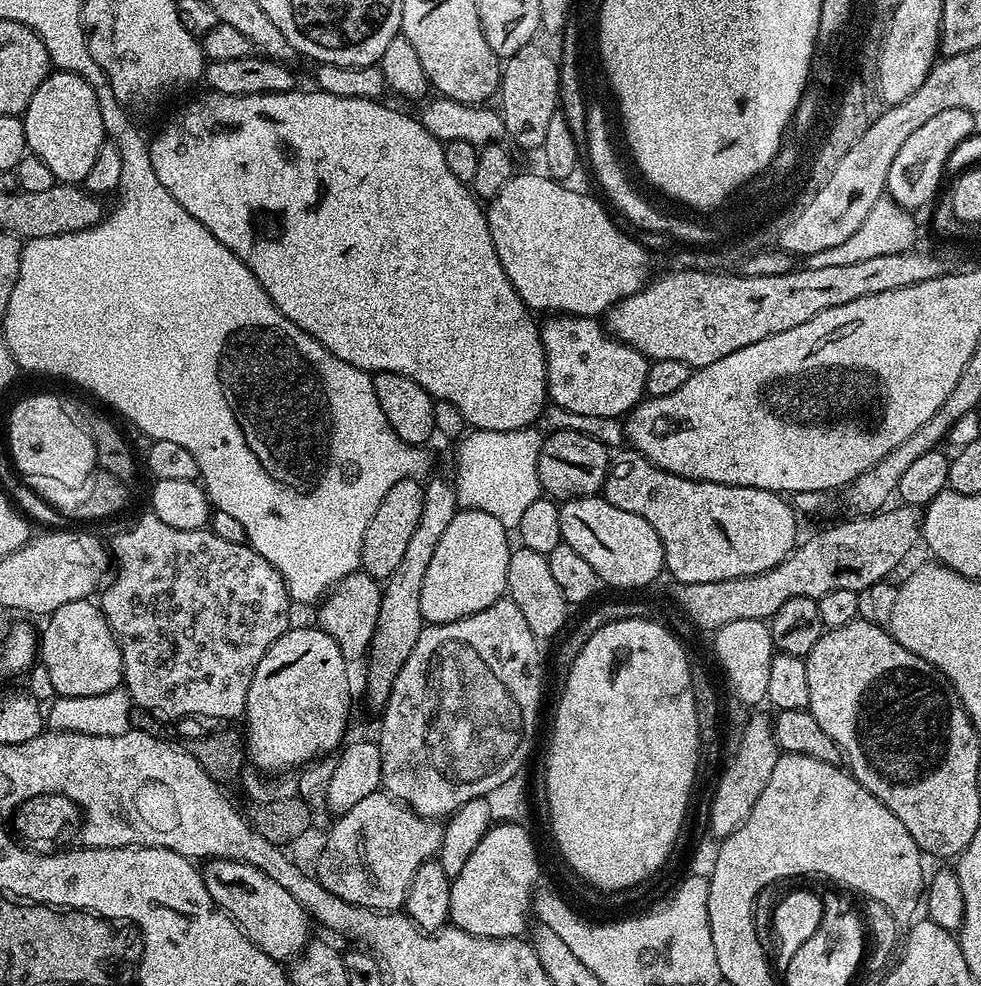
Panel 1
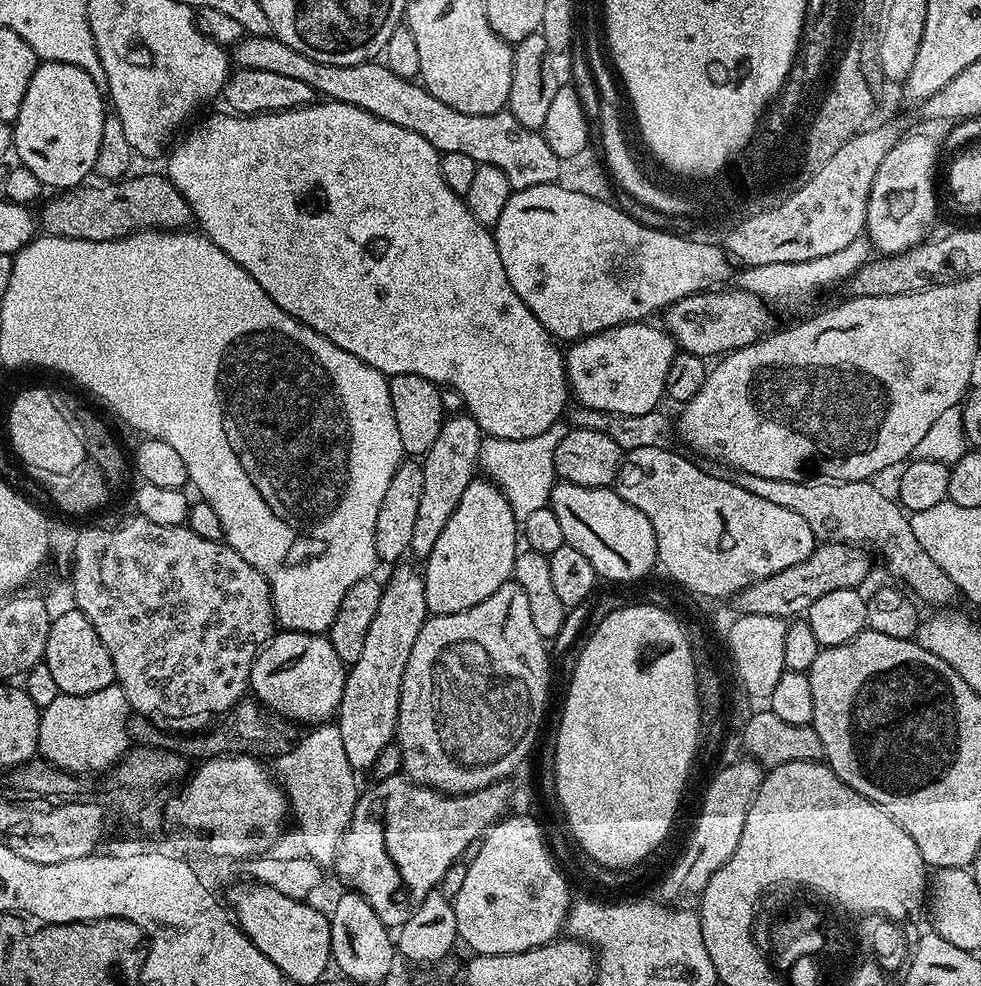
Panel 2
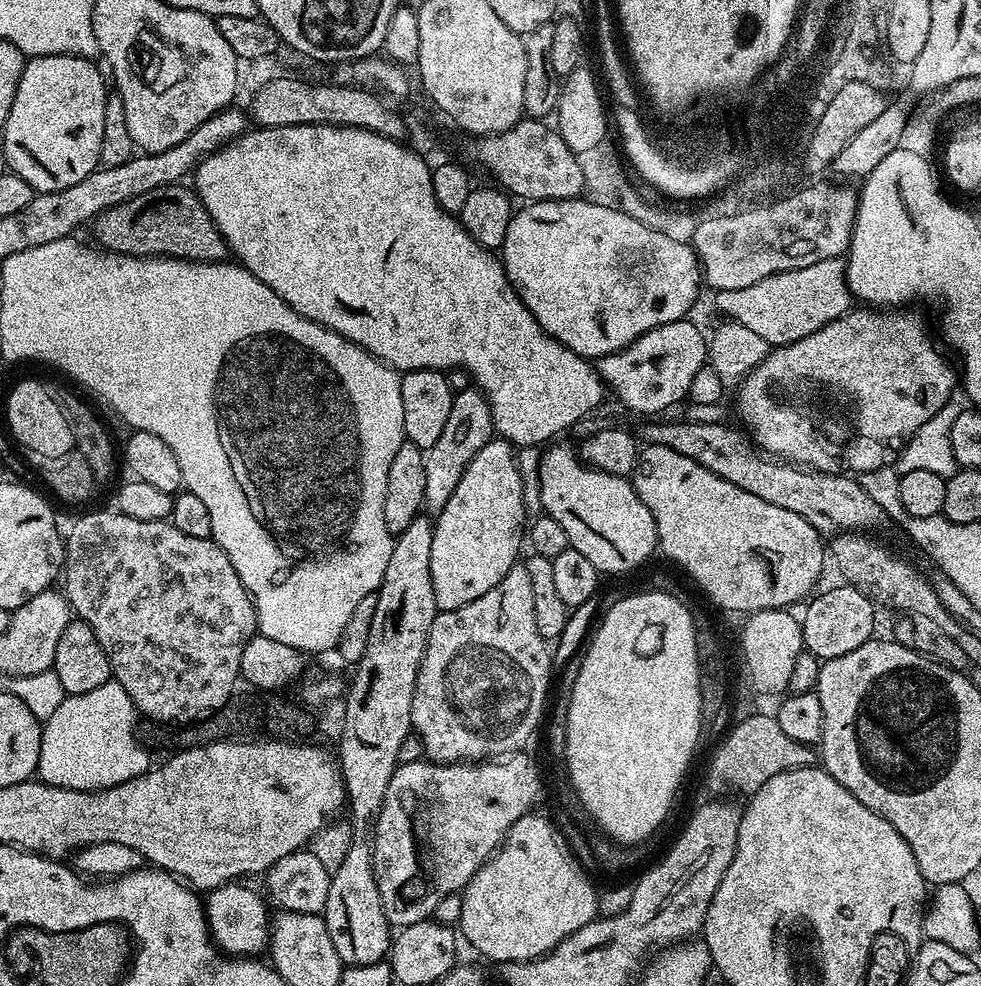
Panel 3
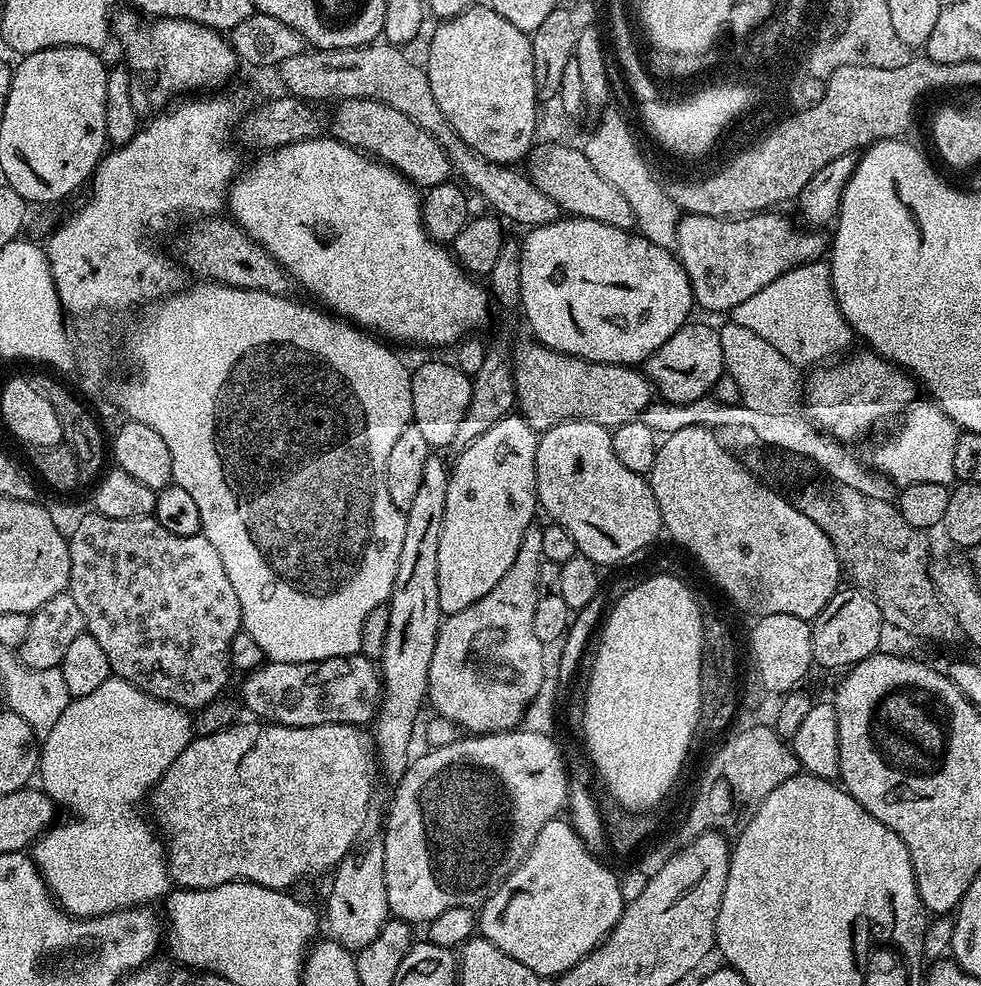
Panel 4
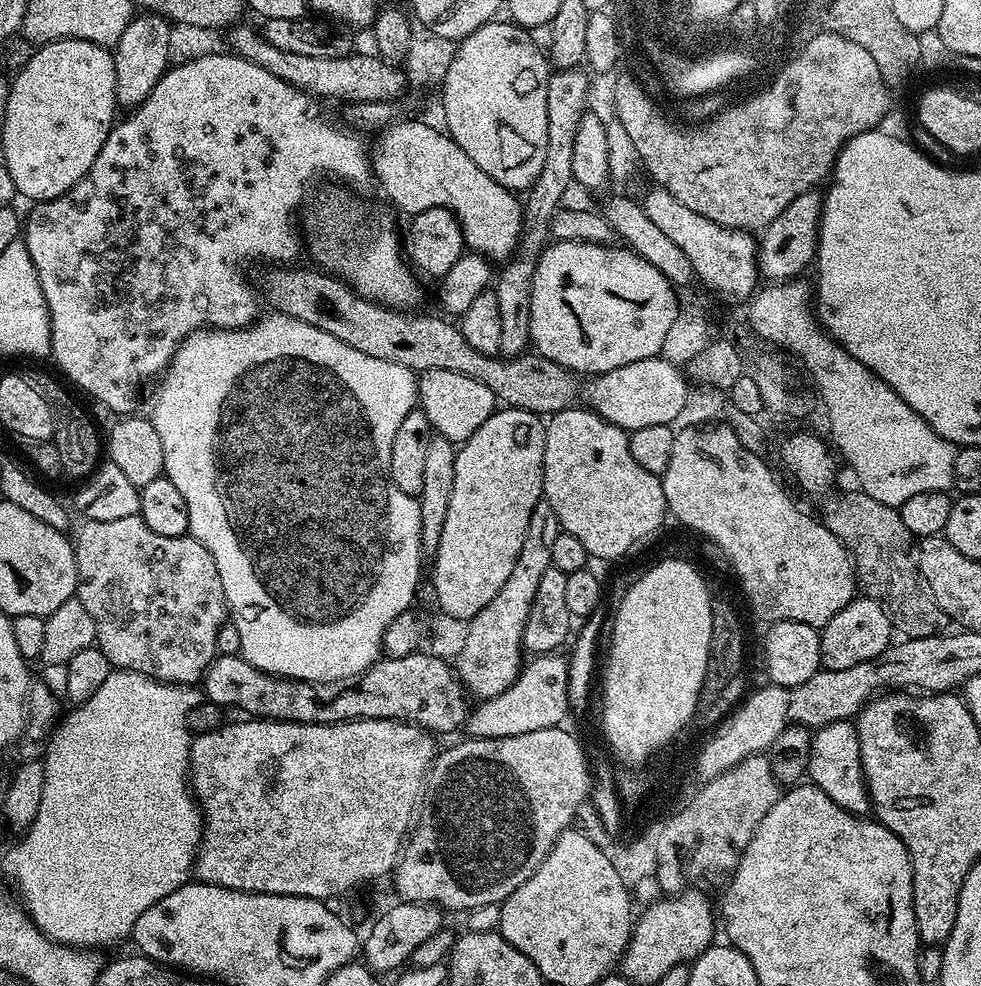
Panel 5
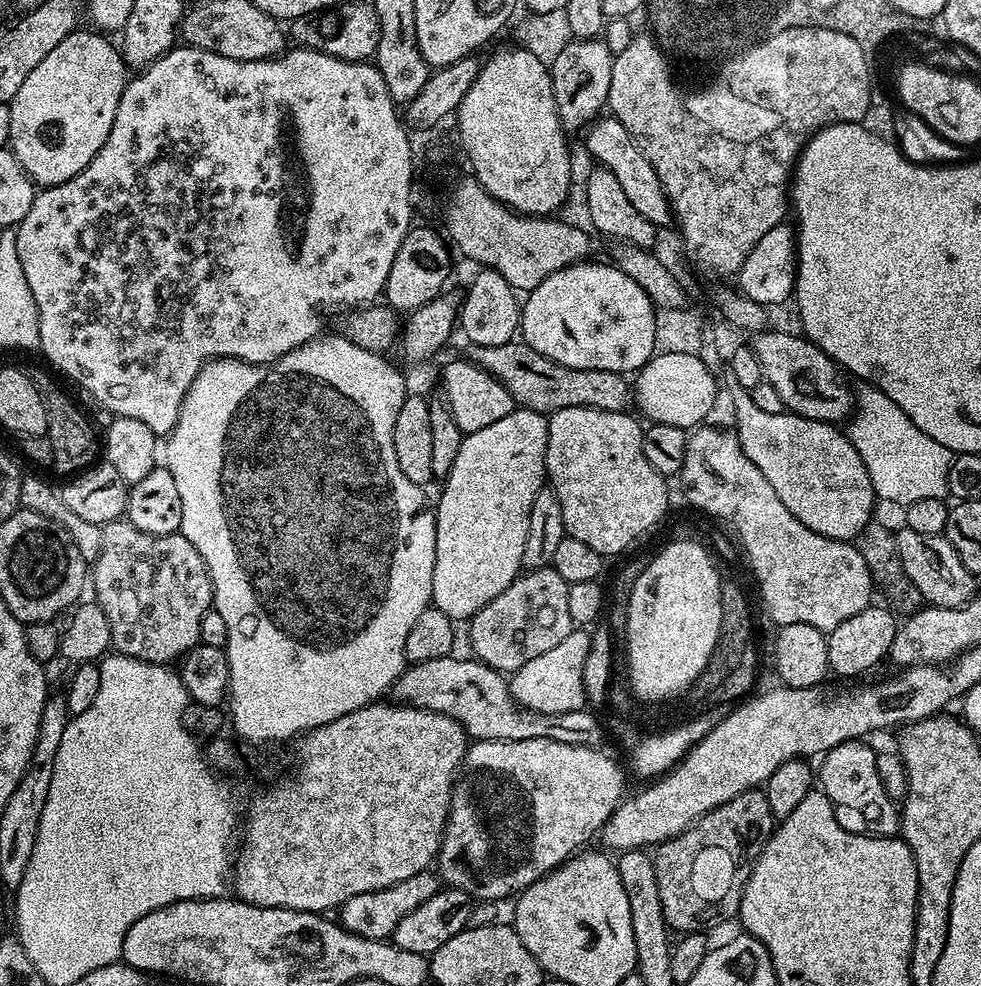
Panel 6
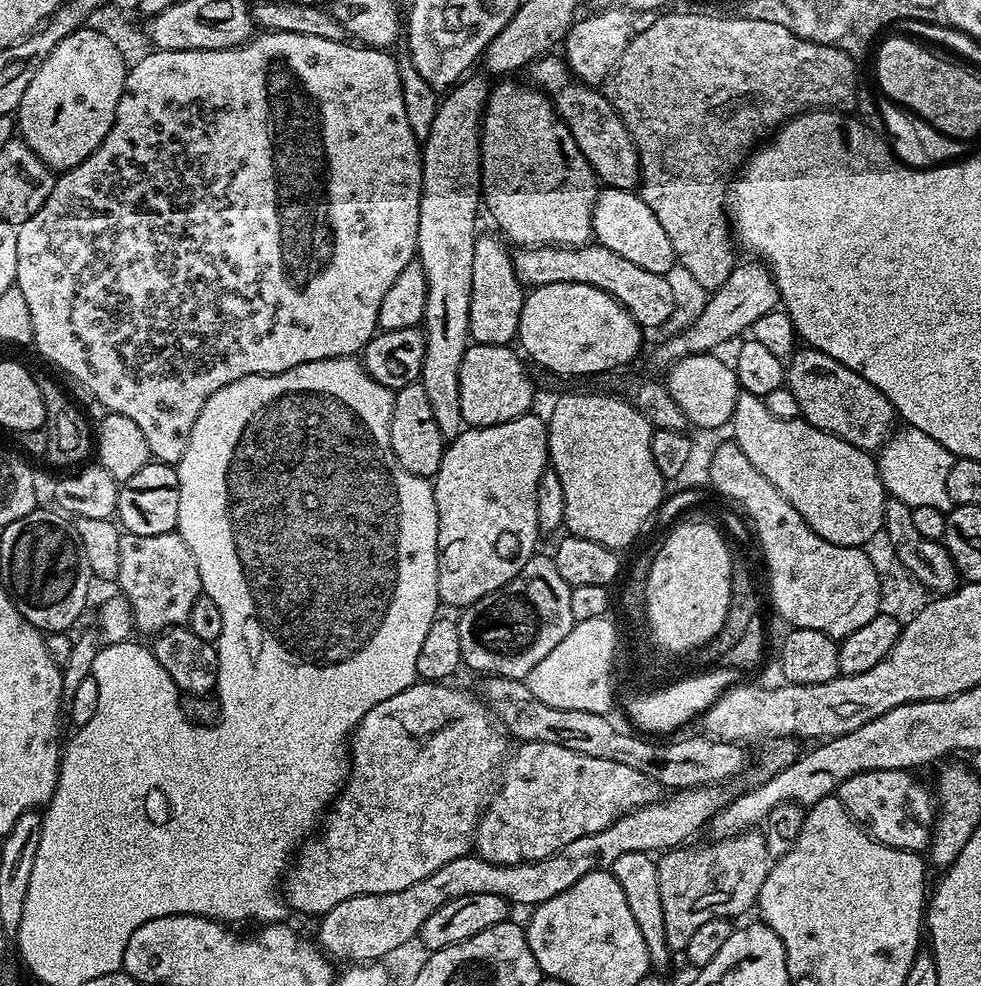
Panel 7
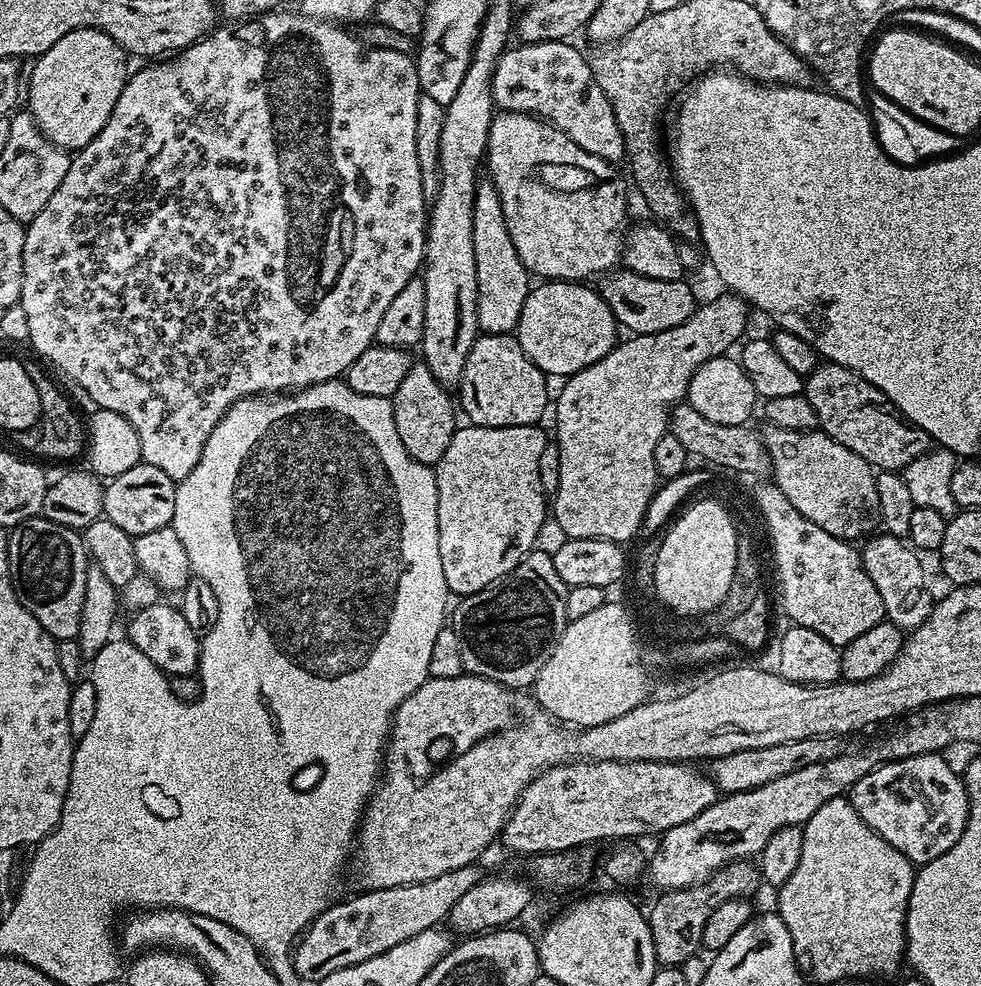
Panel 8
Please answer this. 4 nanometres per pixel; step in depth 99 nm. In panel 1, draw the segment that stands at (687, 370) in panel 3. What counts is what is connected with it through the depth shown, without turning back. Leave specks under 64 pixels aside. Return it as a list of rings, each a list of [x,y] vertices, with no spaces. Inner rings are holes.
[[[552,314],[545,320],[548,321],[539,325],[540,341],[546,358],[548,400],[555,407],[574,410],[574,414],[598,414],[624,418],[641,400],[645,399],[644,387],[650,363],[648,357],[613,338],[607,331],[602,330],[601,321],[591,316]]]

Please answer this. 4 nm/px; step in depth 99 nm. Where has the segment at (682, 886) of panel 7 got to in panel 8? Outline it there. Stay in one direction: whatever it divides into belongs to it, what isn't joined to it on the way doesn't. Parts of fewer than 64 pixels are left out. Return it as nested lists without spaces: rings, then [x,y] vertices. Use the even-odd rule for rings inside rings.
[[[735,860],[733,864],[717,870],[709,880],[703,880],[701,884],[696,884],[693,888],[673,888],[661,891],[657,895],[660,897],[653,902],[652,909],[647,909],[646,912],[648,925],[652,931],[657,965],[682,966],[691,956],[697,955],[702,948],[702,929],[706,927],[706,918],[710,918],[710,914],[714,914],[714,910],[722,906],[722,902],[751,897],[751,892],[756,888],[756,880],[758,884],[758,868],[755,863],[748,860]]]

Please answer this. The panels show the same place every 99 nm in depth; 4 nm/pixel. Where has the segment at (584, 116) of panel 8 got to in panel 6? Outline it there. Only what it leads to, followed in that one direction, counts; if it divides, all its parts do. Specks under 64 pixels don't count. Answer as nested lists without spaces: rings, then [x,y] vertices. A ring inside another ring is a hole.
[[[611,114],[601,115],[592,121],[586,129],[584,144],[590,155],[596,159],[595,163],[601,168],[610,170],[614,178],[622,185],[626,198],[634,205],[634,210],[646,218],[646,222],[657,226],[668,226],[673,223],[672,208],[668,205],[668,195],[664,187],[658,182],[658,174],[654,174],[654,166],[650,166],[650,158],[642,154],[642,150],[634,142],[634,138]]]

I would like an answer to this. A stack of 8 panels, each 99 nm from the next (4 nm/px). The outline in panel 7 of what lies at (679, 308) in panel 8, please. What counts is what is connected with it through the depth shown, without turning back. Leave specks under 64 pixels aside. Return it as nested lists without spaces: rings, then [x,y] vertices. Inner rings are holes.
[[[595,242],[582,244],[579,248],[561,248],[551,244],[544,244],[540,248],[517,247],[512,261],[521,284],[525,286],[554,282],[589,284],[610,294],[644,330],[656,328],[659,324],[667,325],[671,315],[674,314],[676,303],[666,276],[650,274],[650,270],[634,266],[634,262],[622,258],[622,254],[614,254],[614,250],[606,250],[606,246]]]

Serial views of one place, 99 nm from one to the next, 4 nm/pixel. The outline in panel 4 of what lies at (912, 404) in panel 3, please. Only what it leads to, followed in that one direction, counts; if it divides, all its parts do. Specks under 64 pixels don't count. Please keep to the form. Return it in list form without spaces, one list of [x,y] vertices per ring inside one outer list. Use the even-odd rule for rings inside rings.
[[[871,350],[863,351],[853,351],[847,357],[848,364],[832,362],[817,367],[813,371],[816,373],[806,380],[808,420],[821,431],[843,442],[862,439],[879,420],[890,419],[892,412],[903,413],[917,399],[917,381],[905,369],[897,368]]]

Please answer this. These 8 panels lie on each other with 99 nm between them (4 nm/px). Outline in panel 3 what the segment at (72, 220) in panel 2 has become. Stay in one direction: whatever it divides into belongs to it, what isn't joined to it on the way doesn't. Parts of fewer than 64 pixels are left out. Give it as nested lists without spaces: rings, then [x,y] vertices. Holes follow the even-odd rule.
[[[183,183],[168,184],[101,212],[91,225],[96,235],[95,243],[101,249],[119,252],[121,256],[173,256],[175,260],[223,261],[230,252],[228,243],[222,238],[200,197],[191,187],[184,187]]]

